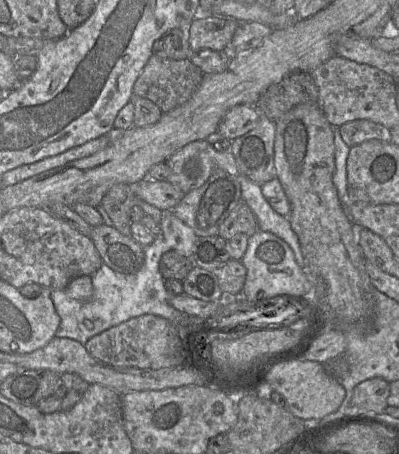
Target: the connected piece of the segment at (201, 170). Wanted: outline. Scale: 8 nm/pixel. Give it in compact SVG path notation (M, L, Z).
M206 140L191 142L165 161L170 173L166 181L185 194L202 187L217 168L237 176L238 167L230 151L218 152Z

